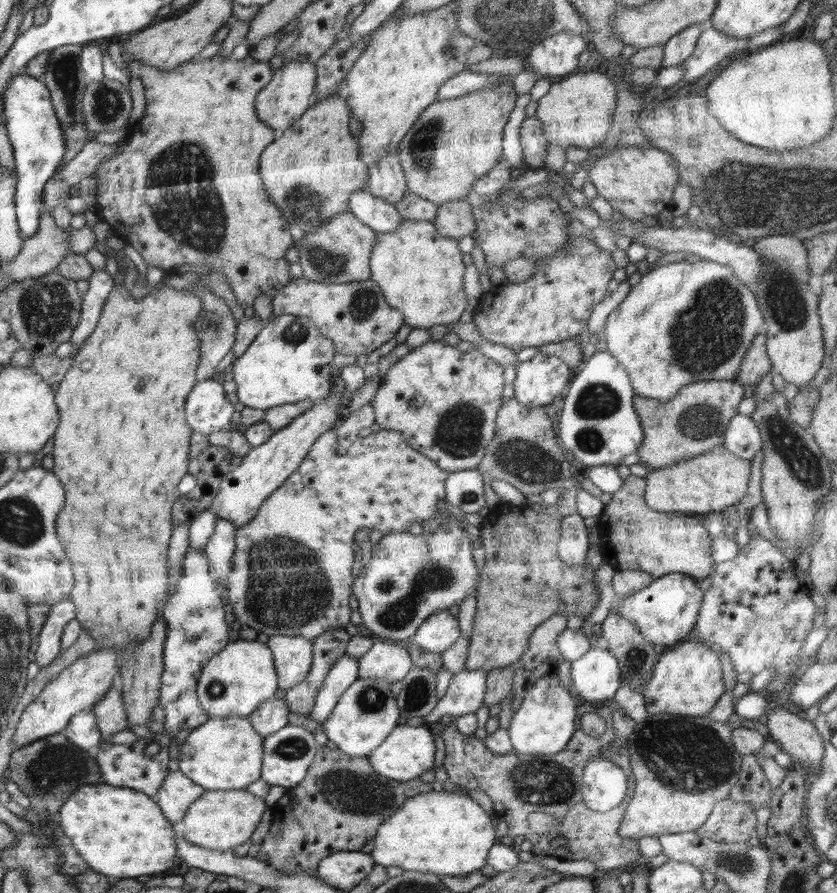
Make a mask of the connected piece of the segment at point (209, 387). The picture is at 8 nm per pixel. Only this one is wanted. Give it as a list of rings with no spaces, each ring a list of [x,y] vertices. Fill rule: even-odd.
[[[217,380],[198,381],[188,394],[185,419],[193,431],[209,435],[226,429],[234,414],[233,404]]]

